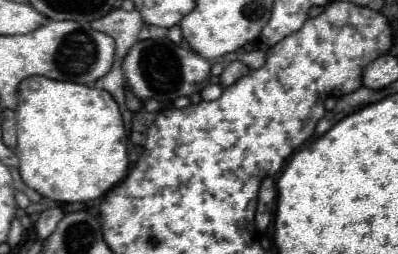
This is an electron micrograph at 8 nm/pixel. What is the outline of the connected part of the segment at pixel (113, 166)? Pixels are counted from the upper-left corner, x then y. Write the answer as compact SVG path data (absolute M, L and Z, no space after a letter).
M27 77L19 83L19 107L17 115L17 157L19 173L27 187L35 189L43 197L57 203L83 203L99 199L115 183L127 177L127 133L119 105L107 91L71 83L53 81L47 77Z

